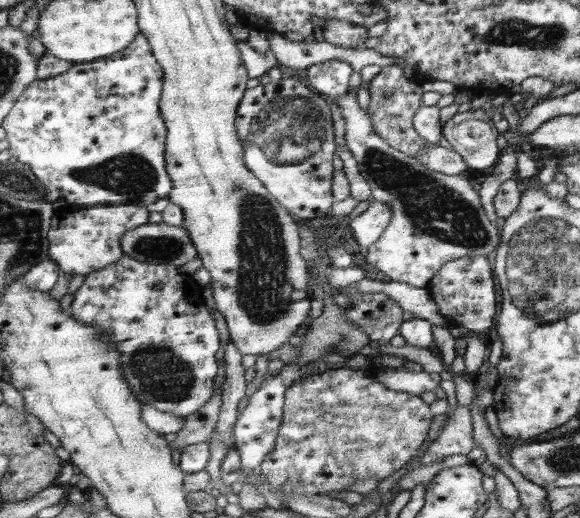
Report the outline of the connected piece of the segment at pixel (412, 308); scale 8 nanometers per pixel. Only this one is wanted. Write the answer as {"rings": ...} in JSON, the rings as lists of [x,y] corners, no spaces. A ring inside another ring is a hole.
{"rings":[[[361,279],[355,282],[357,290],[362,293],[383,293],[399,303],[400,308],[408,319],[410,316],[424,319],[432,325],[446,326],[446,321],[438,311],[438,304],[434,301],[431,291],[426,288],[412,287],[407,283],[397,281],[381,282],[379,280]]]}

